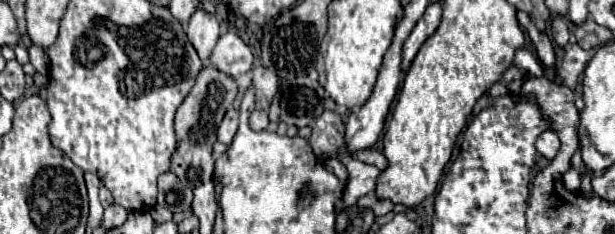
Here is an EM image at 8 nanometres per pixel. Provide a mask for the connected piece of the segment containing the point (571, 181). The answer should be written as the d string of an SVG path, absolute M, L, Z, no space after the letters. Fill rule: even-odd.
M570 168L562 177L564 186L572 191L578 192L580 190L581 178L580 173L572 168Z

